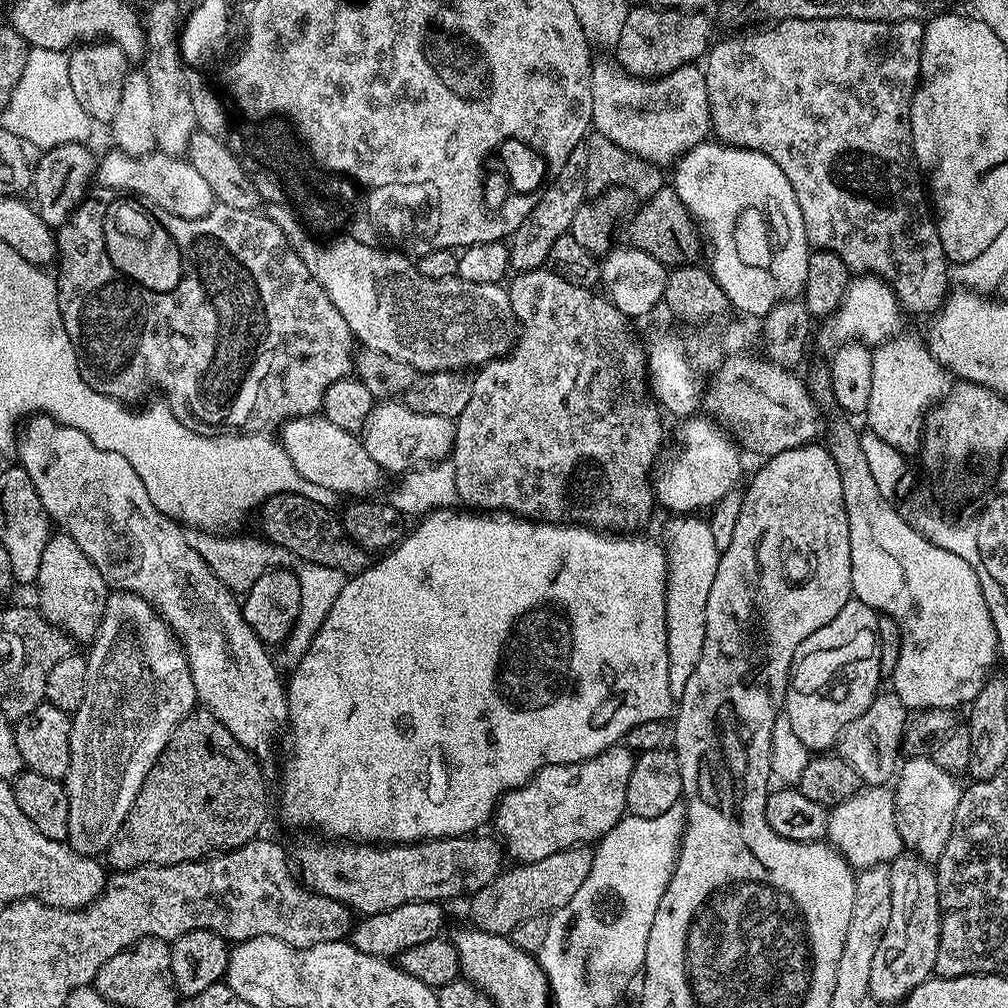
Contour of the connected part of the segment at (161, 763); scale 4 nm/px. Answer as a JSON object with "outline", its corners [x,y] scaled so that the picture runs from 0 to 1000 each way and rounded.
{"outline":[[[201,700],[191,702],[188,710],[181,712],[181,716],[177,716],[162,748],[156,752],[149,768],[145,768],[145,772],[141,776],[141,784],[137,784],[137,792],[133,792],[133,800],[129,800],[129,808],[125,808],[117,827],[113,827],[113,831],[109,835],[105,846],[106,860],[116,865],[128,865],[134,861],[160,861],[170,857],[184,857],[189,853],[203,852],[211,847],[231,845],[232,842],[239,841],[241,837],[255,832],[259,828],[258,820],[261,819],[262,813],[266,810],[266,782],[262,779],[262,770],[254,758],[257,758],[255,751],[243,744],[234,735],[232,728],[228,728],[228,724],[224,724],[224,720],[220,720],[220,716],[216,716],[216,712],[212,712],[212,708],[208,708]]]}

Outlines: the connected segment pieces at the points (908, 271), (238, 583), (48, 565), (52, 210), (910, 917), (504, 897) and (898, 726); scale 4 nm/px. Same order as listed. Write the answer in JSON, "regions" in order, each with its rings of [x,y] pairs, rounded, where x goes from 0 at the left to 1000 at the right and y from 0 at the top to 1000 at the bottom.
{"regions":[[[[824,16],[814,20],[776,20],[765,26],[751,28],[754,28],[751,32],[742,32],[739,36],[711,39],[700,53],[702,67],[697,68],[697,73],[702,94],[702,108],[706,114],[705,130],[709,138],[716,143],[726,143],[729,147],[743,147],[760,153],[773,165],[776,173],[784,177],[784,185],[788,185],[788,192],[796,208],[796,220],[800,224],[802,240],[807,247],[818,246],[831,252],[835,260],[839,260],[842,271],[864,272],[872,278],[878,278],[889,291],[889,298],[894,307],[928,311],[937,303],[942,289],[942,260],[937,255],[935,236],[929,227],[927,210],[919,193],[919,183],[915,178],[909,156],[905,154],[903,129],[903,105],[913,77],[917,24],[912,20],[880,24],[848,20],[842,16]]],[[[196,524],[183,526],[185,540],[197,550],[208,565],[233,590],[240,591],[251,583],[252,577],[270,563],[289,563],[296,575],[301,574],[302,563],[309,561],[295,553],[291,547],[276,539],[270,539],[259,532],[234,532],[238,530],[215,530]]],[[[60,526],[49,532],[46,546],[42,546],[42,562],[38,564],[34,586],[38,605],[55,623],[62,624],[75,637],[95,634],[109,580],[101,573],[101,569],[97,569],[93,558],[81,550],[81,542],[77,542],[77,538],[73,538],[66,528]]],[[[86,142],[54,145],[41,154],[44,156],[37,163],[35,160],[30,190],[36,193],[34,205],[48,226],[55,228],[64,222],[79,199],[88,193],[87,182],[90,184],[95,174],[97,155],[87,146]]],[[[894,847],[881,857],[883,863],[883,915],[863,961],[861,986],[874,997],[892,997],[929,963],[933,934],[933,892],[928,860],[908,847]]],[[[572,839],[546,847],[546,851],[538,851],[538,855],[501,860],[490,871],[490,875],[468,886],[468,898],[464,901],[468,908],[467,920],[477,921],[491,929],[504,929],[512,922],[514,915],[522,915],[522,911],[539,909],[562,899],[562,895],[569,891],[569,886],[577,879],[577,875],[581,875],[581,867],[585,867],[587,846],[586,840]]],[[[888,688],[880,689],[870,689],[862,702],[837,722],[831,735],[831,749],[840,758],[847,760],[858,779],[880,779],[891,766],[889,749],[892,751],[895,746],[899,703]]]]}

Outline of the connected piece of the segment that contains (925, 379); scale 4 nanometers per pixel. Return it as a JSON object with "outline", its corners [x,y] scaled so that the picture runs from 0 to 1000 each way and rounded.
{"outline":[[[890,331],[868,342],[859,425],[871,431],[875,438],[883,438],[883,442],[892,448],[904,450],[908,444],[910,447],[914,443],[917,414],[926,401],[937,396],[937,390],[942,384],[942,373],[921,349],[921,342],[916,336],[908,337],[897,332]]]}

